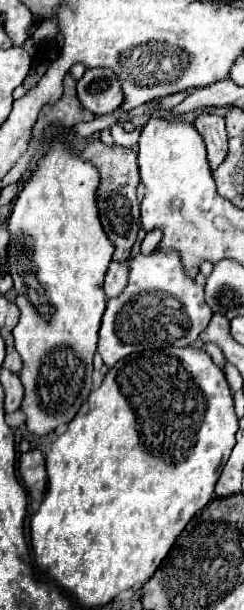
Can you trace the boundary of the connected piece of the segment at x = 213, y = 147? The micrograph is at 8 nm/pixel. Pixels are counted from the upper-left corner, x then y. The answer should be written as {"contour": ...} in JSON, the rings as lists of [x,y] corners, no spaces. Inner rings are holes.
{"contour":[[[198,114],[194,120],[194,128],[204,138],[206,150],[208,150],[208,162],[210,168],[218,168],[228,152],[228,134],[226,134],[226,122],[218,114]]]}

